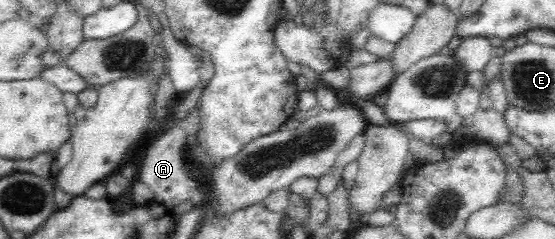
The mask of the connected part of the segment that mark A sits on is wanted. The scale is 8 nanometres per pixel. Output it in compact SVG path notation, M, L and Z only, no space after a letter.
M189 113L186 119L177 120L175 129L167 130L161 137L157 137L149 149L145 151L145 157L141 159L141 165L137 167L135 180L145 183L151 191L154 191L154 201L166 205L170 209L176 210L177 206L185 201L191 201L194 206L201 206L205 201L205 195L197 187L199 183L189 174L184 162L184 148L187 145L187 137L194 135L197 131L197 113Z

